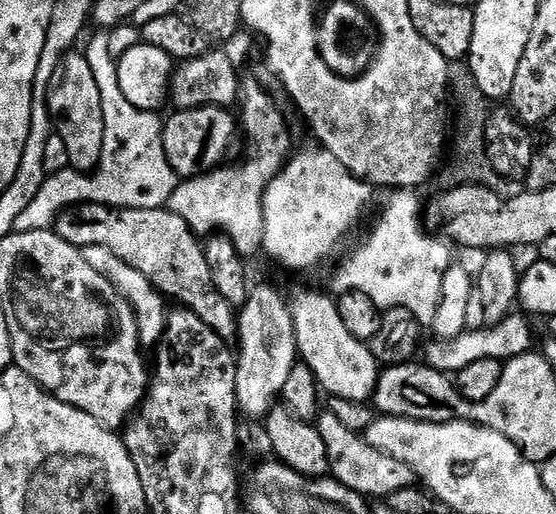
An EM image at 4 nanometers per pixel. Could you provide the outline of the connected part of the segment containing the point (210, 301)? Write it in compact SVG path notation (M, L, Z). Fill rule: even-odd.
M75 204L72 208L66 208L62 216L55 219L53 231L65 242L69 242L78 248L88 248L89 246L105 246L125 266L137 270L137 274L145 274L149 282L160 294L168 301L179 300L182 307L191 309L219 335L225 343L234 345L239 339L239 318L237 309L229 302L225 302L224 296L217 291L217 286L213 286L213 274L207 261L207 249L201 243L200 237L196 236L195 231L181 218L181 214L172 212L170 207L161 208L111 208L108 204Z

